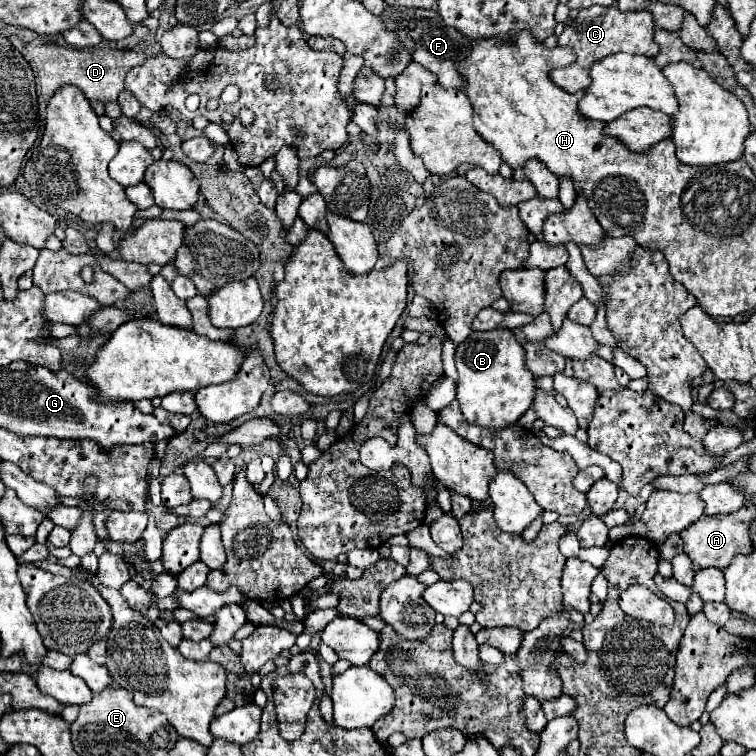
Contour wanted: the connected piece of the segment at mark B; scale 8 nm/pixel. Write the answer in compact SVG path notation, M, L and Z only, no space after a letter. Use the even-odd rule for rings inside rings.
M510 330L472 332L456 346L456 370L460 376L456 400L470 424L496 430L508 428L534 400L536 386L532 372L526 368L526 352Z

